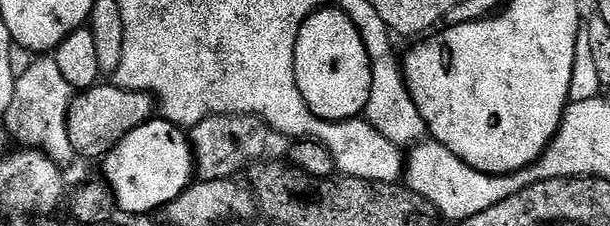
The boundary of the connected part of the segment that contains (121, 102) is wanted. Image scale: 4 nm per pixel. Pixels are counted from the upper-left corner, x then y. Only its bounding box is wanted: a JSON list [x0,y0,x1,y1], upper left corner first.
[68,82,154,161]

